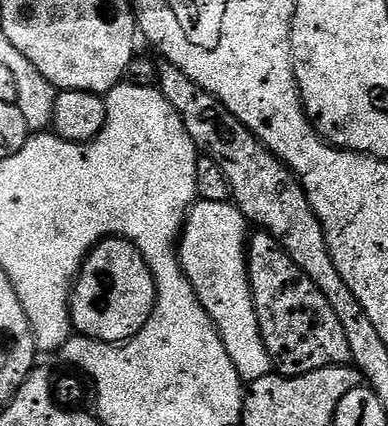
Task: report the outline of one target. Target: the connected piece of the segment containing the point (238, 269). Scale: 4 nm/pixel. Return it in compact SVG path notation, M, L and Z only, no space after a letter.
M198 199L189 209L177 245L183 274L187 274L187 282L191 282L203 310L207 310L211 322L215 322L215 330L219 330L219 338L223 338L223 346L227 346L231 363L246 385L275 372L271 354L267 354L267 342L263 342L259 330L259 314L255 314L247 255L250 235L251 225L236 204Z

